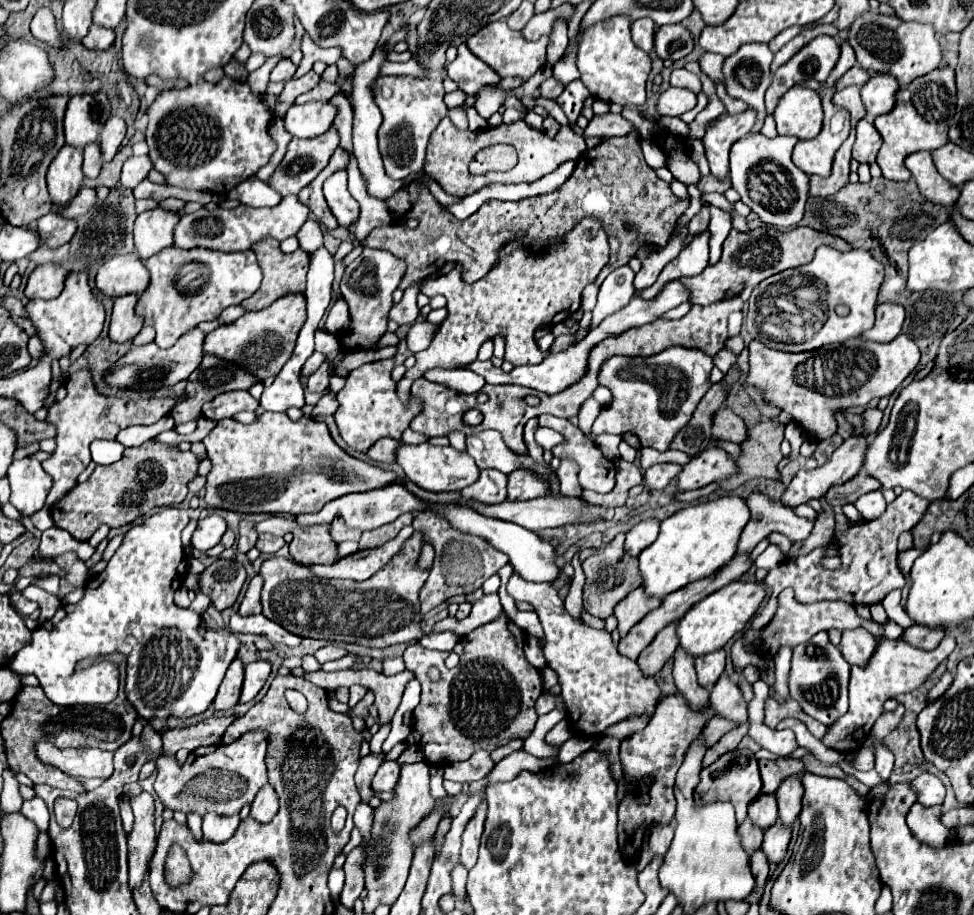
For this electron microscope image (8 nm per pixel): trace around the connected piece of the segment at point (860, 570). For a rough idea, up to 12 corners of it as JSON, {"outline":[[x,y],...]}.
{"outline":[[905,490],[879,518],[835,532],[829,544],[769,570],[761,630],[793,588],[803,604],[883,602],[903,590],[897,540],[929,500]]}

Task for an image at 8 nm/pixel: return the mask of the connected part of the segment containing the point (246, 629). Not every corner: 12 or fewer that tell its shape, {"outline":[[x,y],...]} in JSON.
{"outline":[[233,614],[235,634],[257,634],[287,646],[303,638],[277,626],[263,614]]}

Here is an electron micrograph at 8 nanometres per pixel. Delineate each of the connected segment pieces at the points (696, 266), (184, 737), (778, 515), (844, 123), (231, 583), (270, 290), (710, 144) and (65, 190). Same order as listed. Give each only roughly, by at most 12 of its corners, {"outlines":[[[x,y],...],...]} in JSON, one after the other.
{"outlines":[[[709,232],[693,238],[663,268],[657,282],[643,290],[655,298],[671,280],[703,272],[709,260]],[[213,716],[193,726],[165,728],[167,756],[181,748],[221,744],[237,716]],[[751,492],[751,520],[741,534],[739,554],[751,552],[771,532],[801,542],[813,522]],[[849,42],[821,90],[823,130],[799,140],[793,164],[829,176],[839,144],[849,136],[849,112],[833,104],[835,84],[853,64]],[[219,558],[201,574],[201,590],[217,610],[231,608],[245,566]],[[273,238],[251,248],[263,272],[259,290],[241,302],[261,310],[305,290],[309,254],[283,254]],[[757,112],[721,114],[703,148],[713,176],[729,174],[729,148],[749,134]],[[61,148],[47,170],[51,202],[65,206],[83,184],[81,148]]]}

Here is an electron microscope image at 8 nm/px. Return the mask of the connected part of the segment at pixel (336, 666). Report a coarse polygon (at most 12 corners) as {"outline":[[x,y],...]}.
{"outline":[[347,654],[327,662],[323,670],[347,670],[355,664],[355,656]]}

